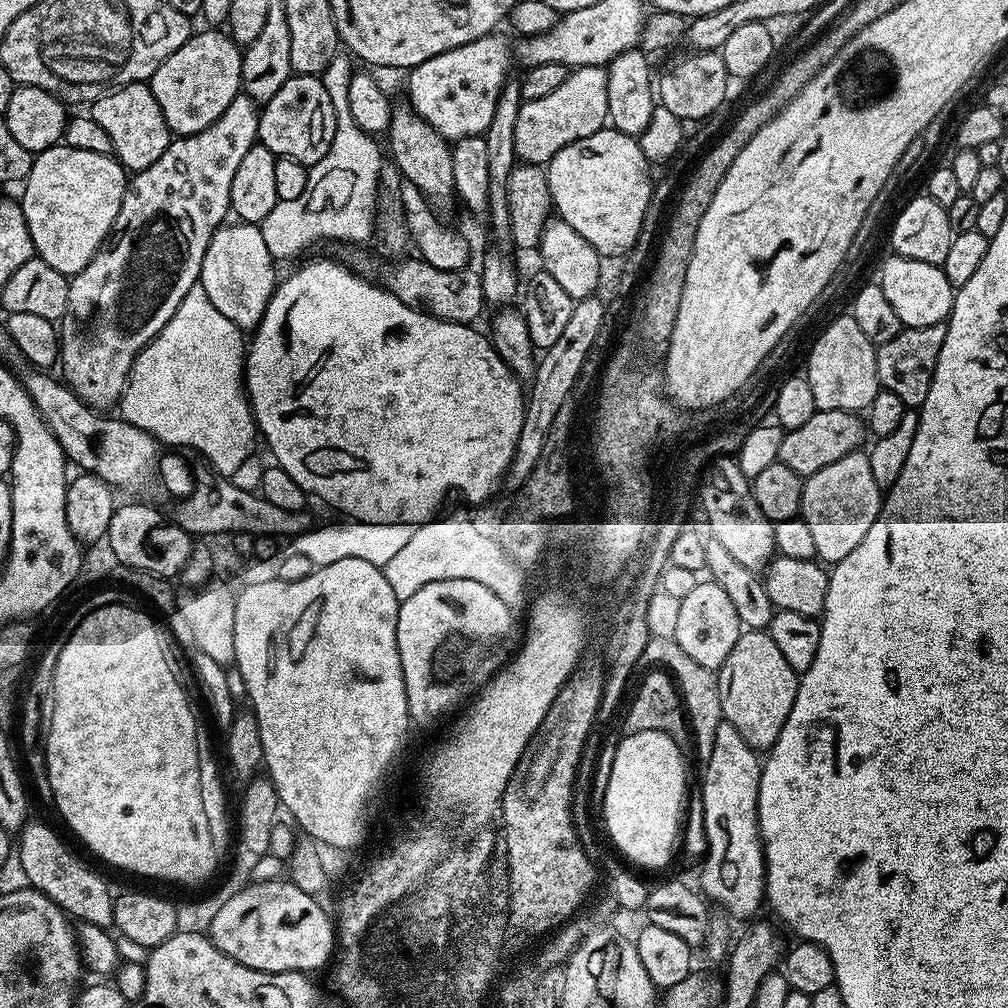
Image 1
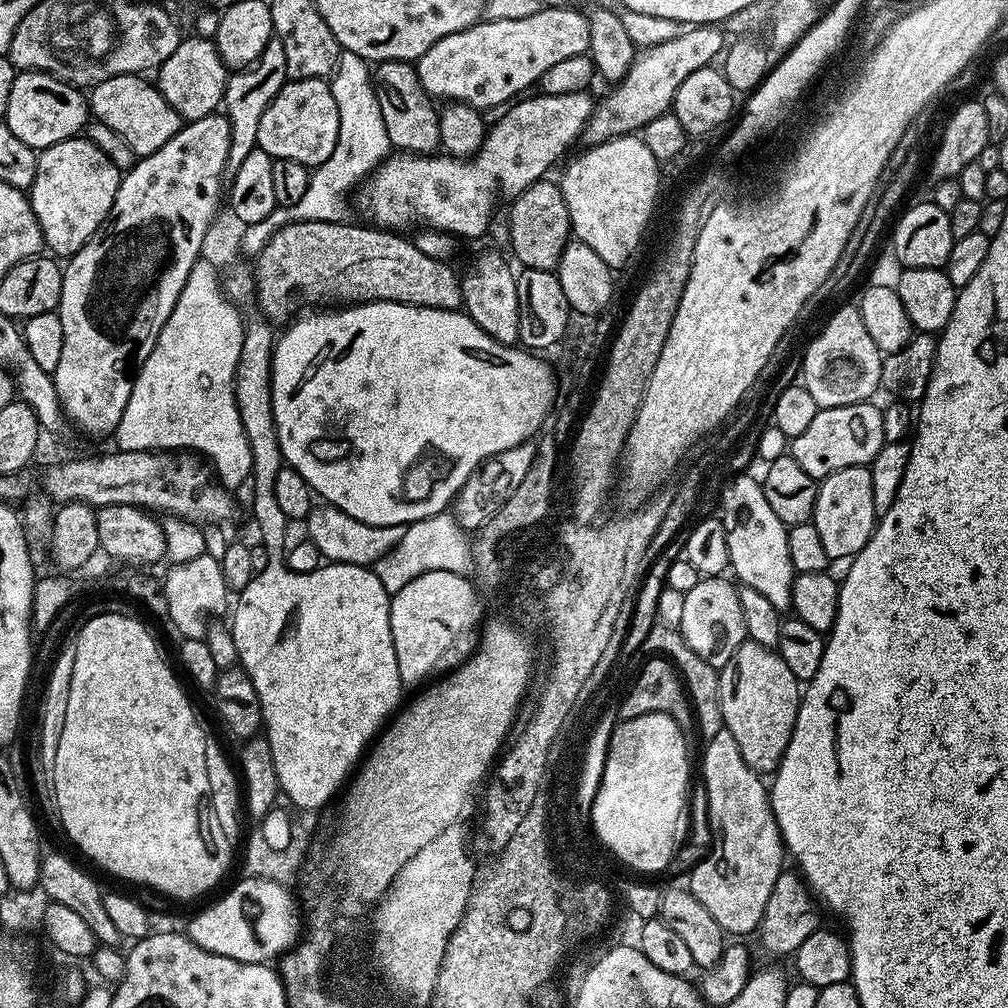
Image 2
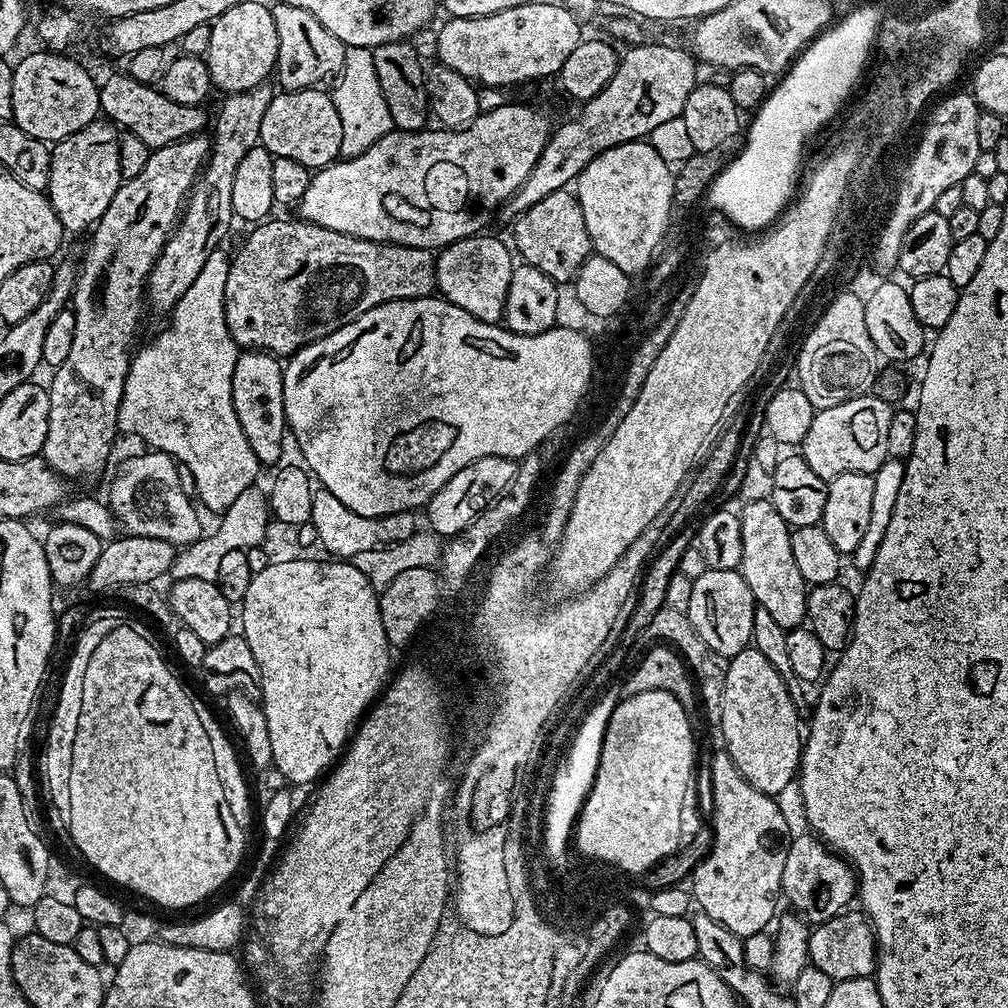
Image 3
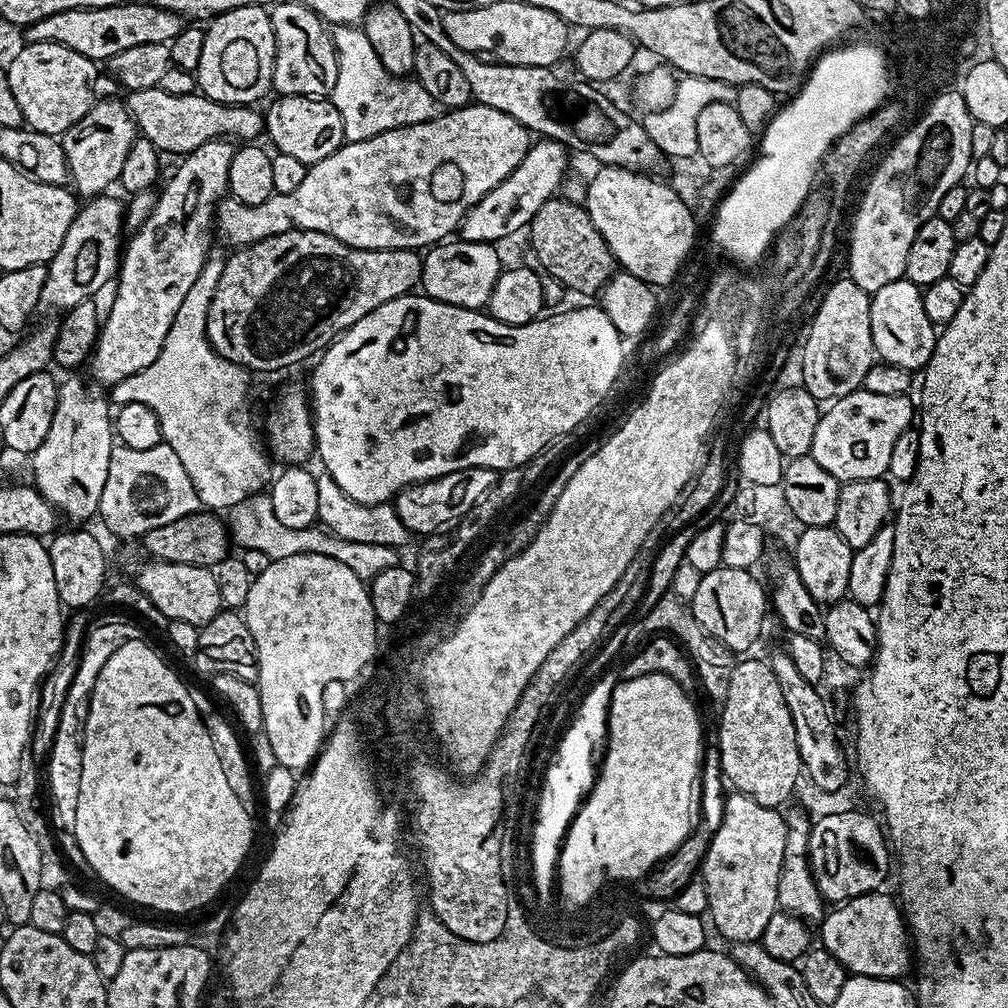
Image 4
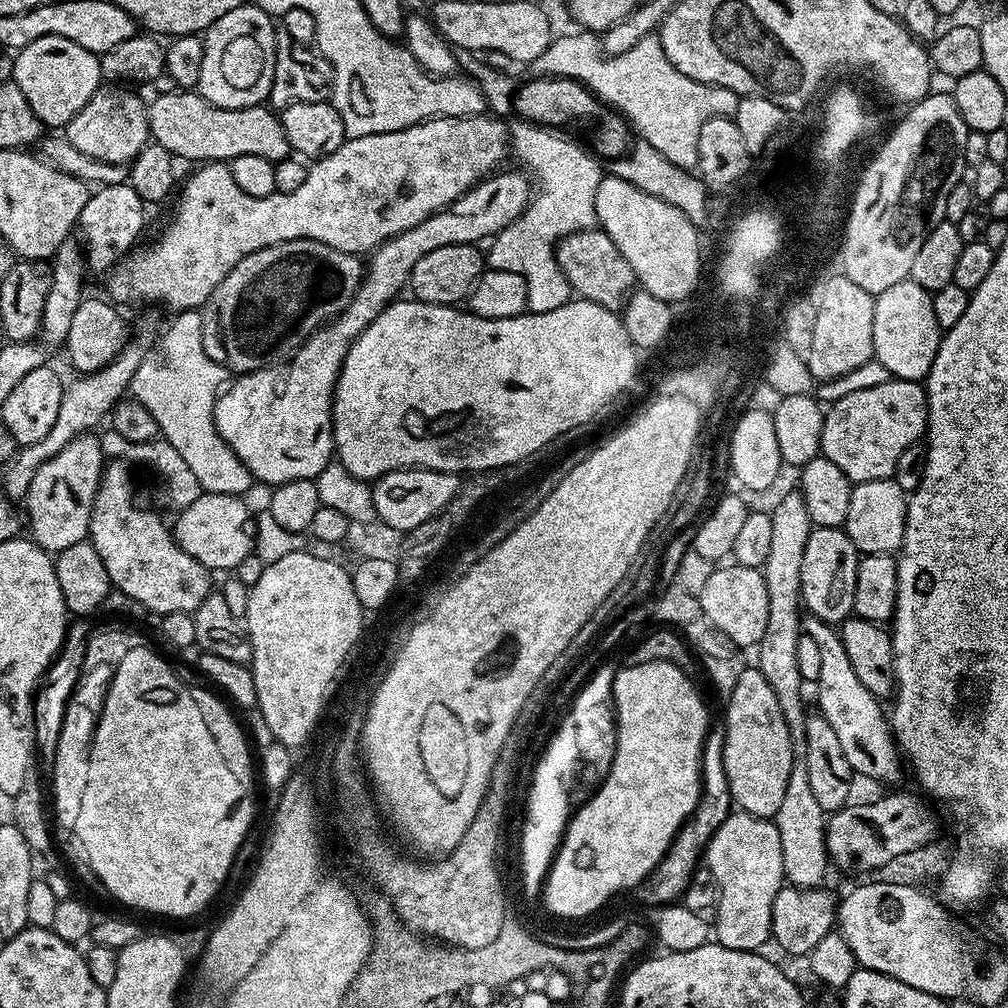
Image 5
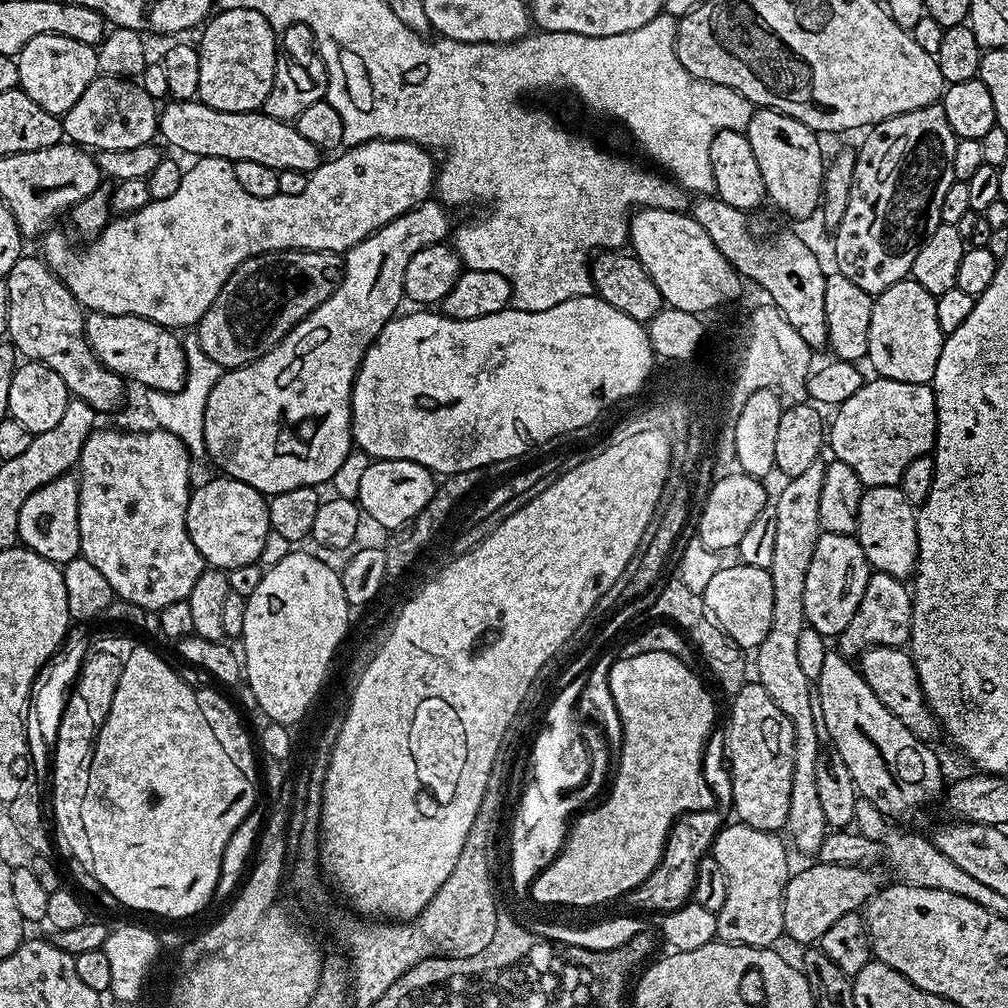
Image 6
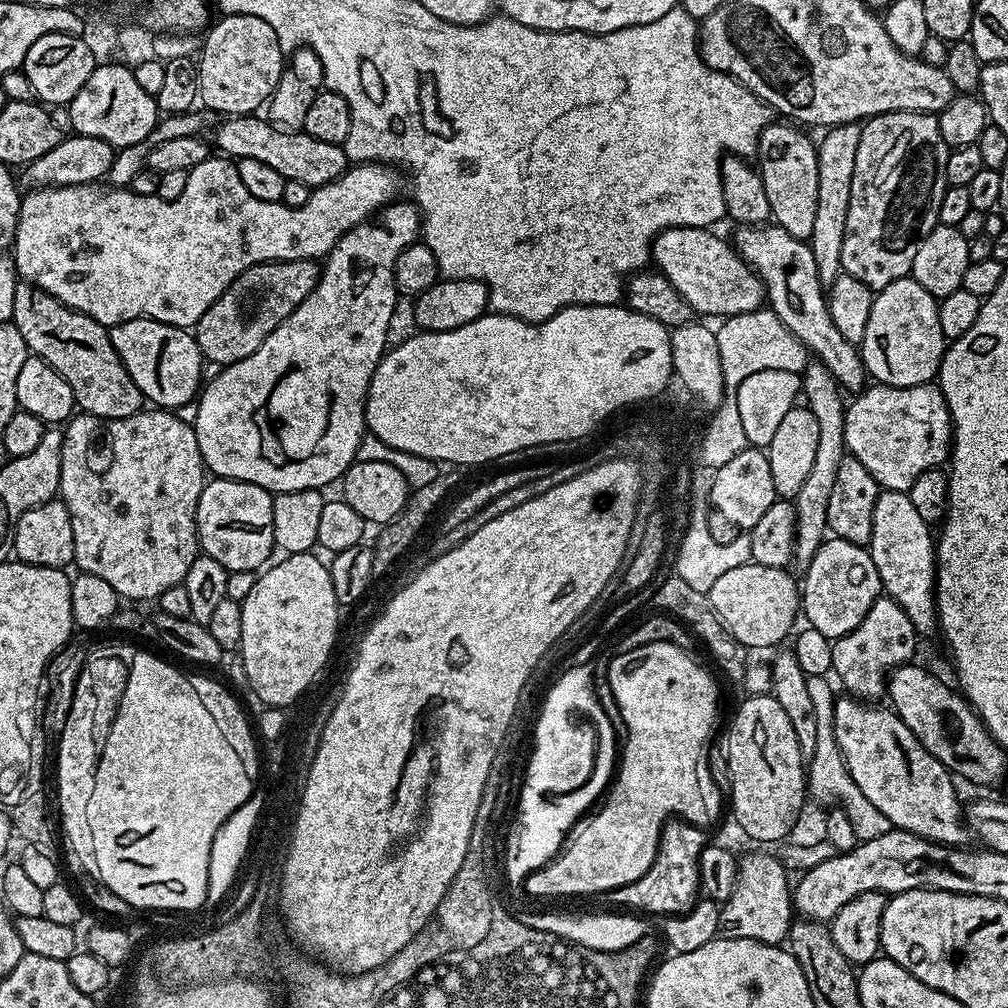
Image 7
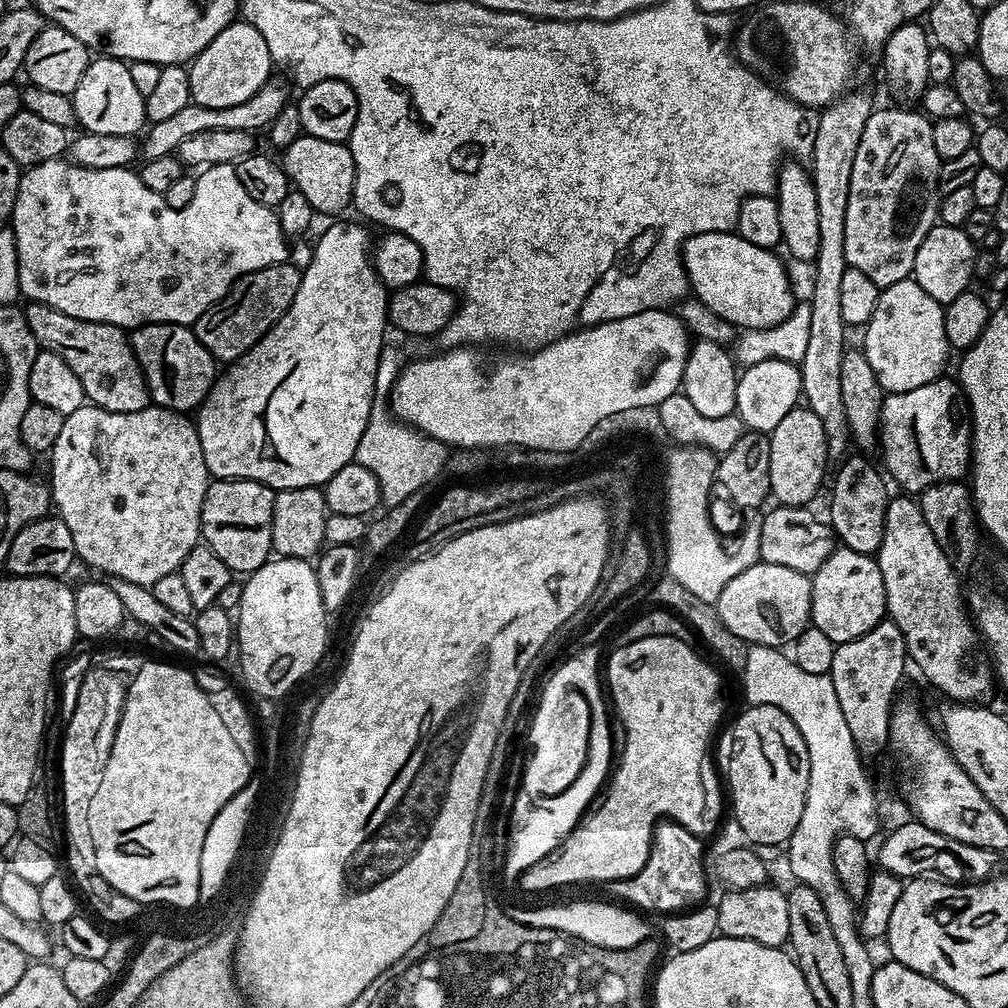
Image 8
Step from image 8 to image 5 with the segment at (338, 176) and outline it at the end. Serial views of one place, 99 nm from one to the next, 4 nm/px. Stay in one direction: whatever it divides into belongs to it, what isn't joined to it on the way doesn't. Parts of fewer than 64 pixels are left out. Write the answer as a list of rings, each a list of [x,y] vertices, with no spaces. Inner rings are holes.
[[[177,90],[156,96],[153,101],[148,104],[148,130],[151,139],[166,146],[166,150],[170,150],[173,157],[181,161],[184,159],[196,160],[195,162],[230,162],[242,154],[258,154],[258,158],[266,158],[273,162],[289,159],[288,139],[280,125],[279,115],[271,107],[215,108],[196,90]]]

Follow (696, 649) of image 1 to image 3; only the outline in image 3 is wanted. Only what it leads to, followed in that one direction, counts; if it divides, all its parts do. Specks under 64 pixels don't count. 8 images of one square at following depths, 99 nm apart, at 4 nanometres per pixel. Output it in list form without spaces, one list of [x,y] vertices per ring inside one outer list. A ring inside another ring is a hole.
[[[709,568],[702,578],[692,582],[687,613],[702,642],[706,642],[706,646],[710,646],[710,650],[714,650],[721,658],[731,658],[751,645],[757,607],[750,586],[746,586],[739,571]]]

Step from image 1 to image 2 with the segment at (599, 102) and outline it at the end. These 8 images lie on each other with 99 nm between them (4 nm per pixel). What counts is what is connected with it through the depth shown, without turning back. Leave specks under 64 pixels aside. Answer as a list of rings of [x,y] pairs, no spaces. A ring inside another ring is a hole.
[[[587,91],[553,96],[535,95],[517,99],[507,109],[509,112],[496,125],[487,129],[484,144],[471,158],[460,159],[447,154],[413,154],[401,151],[389,155],[376,167],[376,171],[359,185],[361,206],[377,220],[373,220],[377,225],[388,230],[404,230],[407,224],[418,224],[416,226],[423,226],[425,229],[452,233],[457,238],[480,236],[483,232],[485,235],[494,219],[492,211],[496,208],[496,199],[499,198],[500,192],[508,196],[507,198],[515,198],[534,182],[545,179],[551,173],[548,171],[556,163],[561,163],[560,155],[575,140],[579,141],[583,137],[584,127],[592,116],[594,100],[588,97]]]

